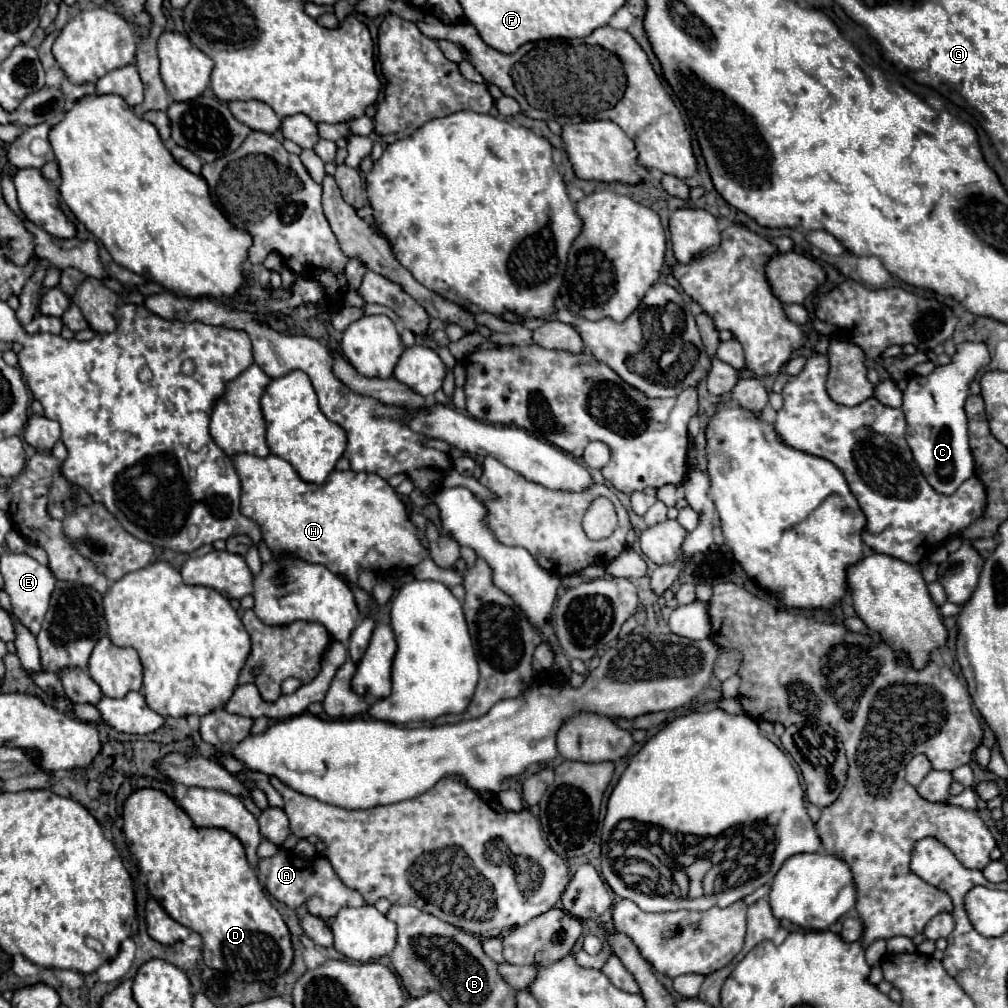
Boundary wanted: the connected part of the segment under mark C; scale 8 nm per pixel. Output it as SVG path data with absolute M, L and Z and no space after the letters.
M962 344L958 346L950 364L936 368L924 378L910 378L910 384L904 392L902 412L908 422L908 446L912 448L914 460L924 478L940 494L954 494L964 480L974 476L974 458L968 448L964 402L968 398L968 384L972 382L976 370L988 362L990 354L984 344Z

